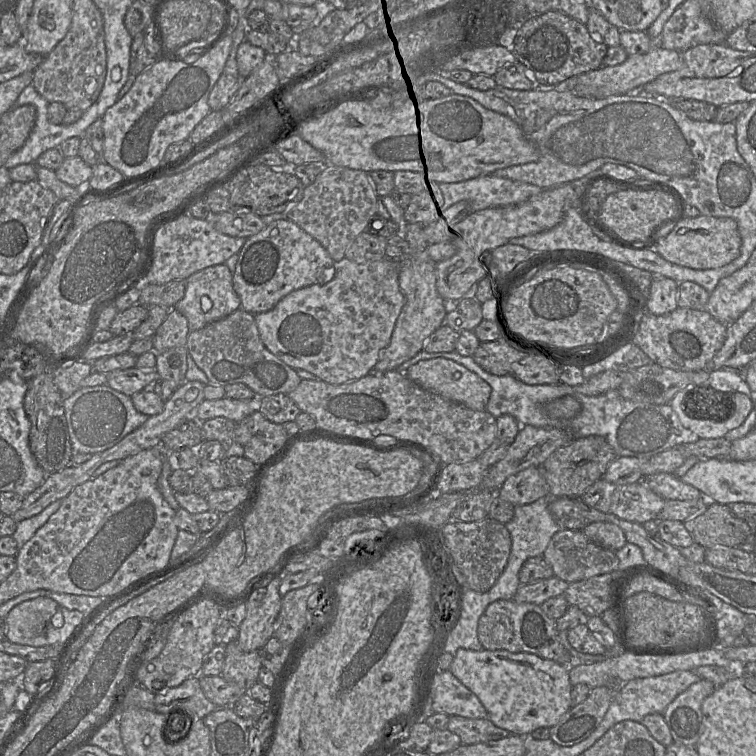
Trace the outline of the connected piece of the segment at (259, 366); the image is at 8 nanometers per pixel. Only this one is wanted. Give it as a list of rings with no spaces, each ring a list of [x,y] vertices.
[[[238,309],[198,330],[190,331],[186,348],[194,363],[205,373],[212,385],[225,387],[244,384],[260,398],[276,394],[288,395],[302,381],[295,369],[266,348],[260,338],[255,315],[243,309]]]

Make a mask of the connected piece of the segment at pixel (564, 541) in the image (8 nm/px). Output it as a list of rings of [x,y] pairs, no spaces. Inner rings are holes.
[[[560,529],[551,537],[542,556],[551,566],[553,575],[568,583],[618,570],[619,563],[615,551],[594,543],[580,530]]]

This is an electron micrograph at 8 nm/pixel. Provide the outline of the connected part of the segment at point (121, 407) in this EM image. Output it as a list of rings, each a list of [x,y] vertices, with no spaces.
[[[107,385],[80,388],[63,401],[73,453],[97,454],[119,443],[150,416],[137,411],[131,397]]]

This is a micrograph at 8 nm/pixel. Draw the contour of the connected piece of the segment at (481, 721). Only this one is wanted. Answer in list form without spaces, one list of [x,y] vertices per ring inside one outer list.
[[[458,715],[450,716],[447,729],[457,734],[464,745],[500,740],[511,735],[506,729],[496,726],[488,717],[470,719]]]

